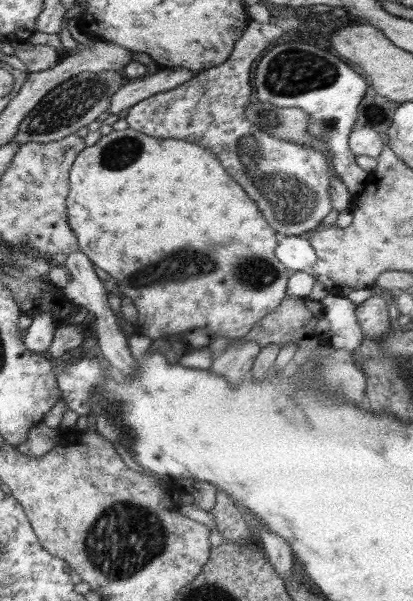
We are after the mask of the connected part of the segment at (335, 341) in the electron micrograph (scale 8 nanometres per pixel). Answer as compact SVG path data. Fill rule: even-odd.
M327 294L320 305L322 317L327 319L331 326L323 336L331 350L342 349L354 352L356 342L362 342L362 328L356 318L357 306L342 294Z

